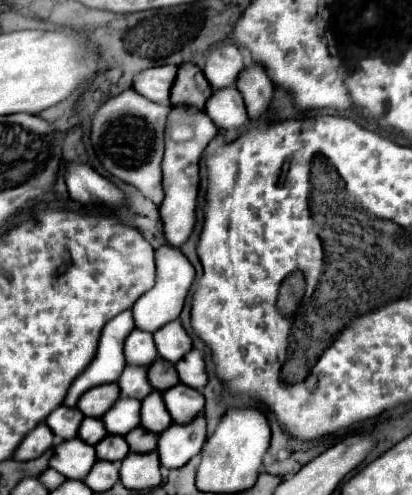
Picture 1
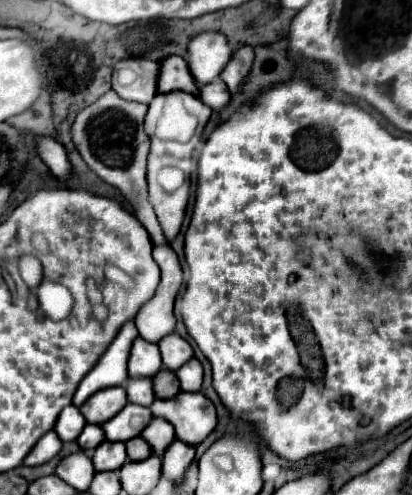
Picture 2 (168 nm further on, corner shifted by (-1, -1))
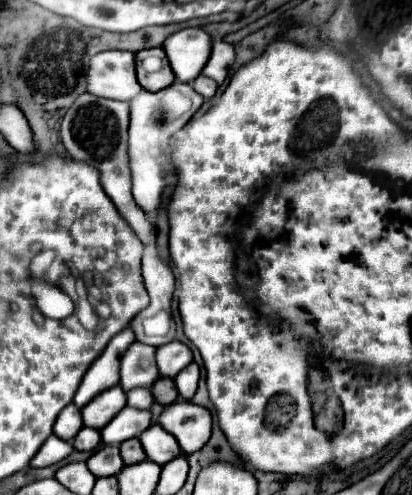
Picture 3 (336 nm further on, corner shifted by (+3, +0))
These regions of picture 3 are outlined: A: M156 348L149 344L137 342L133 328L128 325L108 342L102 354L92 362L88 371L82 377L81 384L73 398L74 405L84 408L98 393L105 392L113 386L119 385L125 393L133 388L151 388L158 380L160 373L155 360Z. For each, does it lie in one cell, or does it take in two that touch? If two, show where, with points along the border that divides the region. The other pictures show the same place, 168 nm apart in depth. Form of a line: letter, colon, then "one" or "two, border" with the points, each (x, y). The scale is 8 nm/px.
A: two, border (135, 340), (121, 356), (119, 384)

